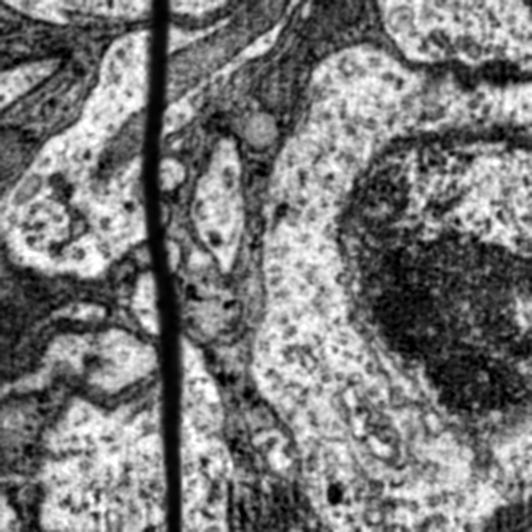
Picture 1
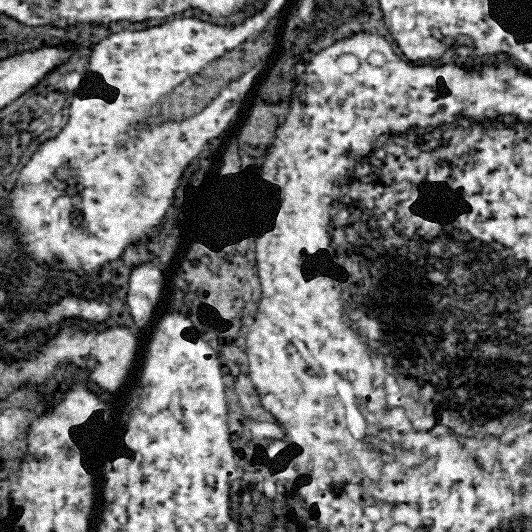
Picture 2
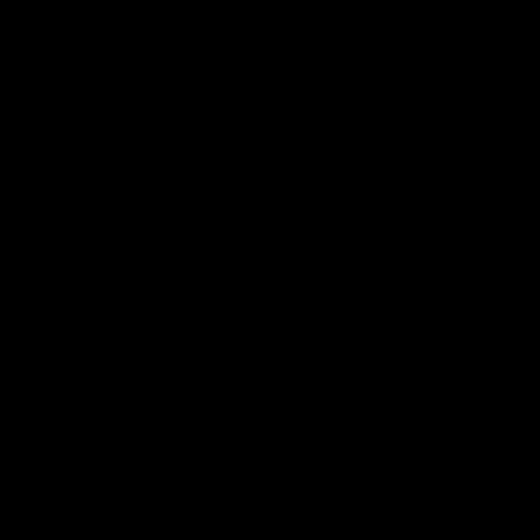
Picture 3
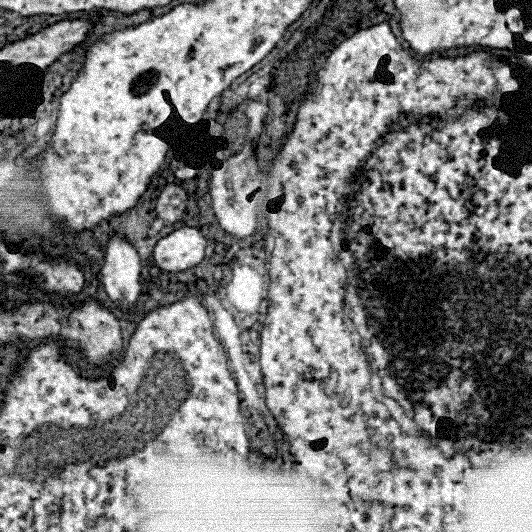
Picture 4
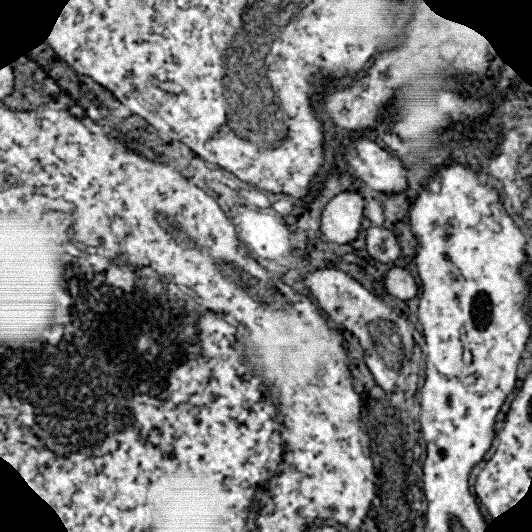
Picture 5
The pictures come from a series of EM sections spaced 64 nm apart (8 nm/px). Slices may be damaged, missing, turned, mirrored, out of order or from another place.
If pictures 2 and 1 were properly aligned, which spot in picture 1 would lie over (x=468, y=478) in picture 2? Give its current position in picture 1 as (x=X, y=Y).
(x=466, y=480)

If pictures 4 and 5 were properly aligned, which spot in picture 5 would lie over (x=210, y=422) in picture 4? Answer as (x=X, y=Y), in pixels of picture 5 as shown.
(x=194, y=117)

